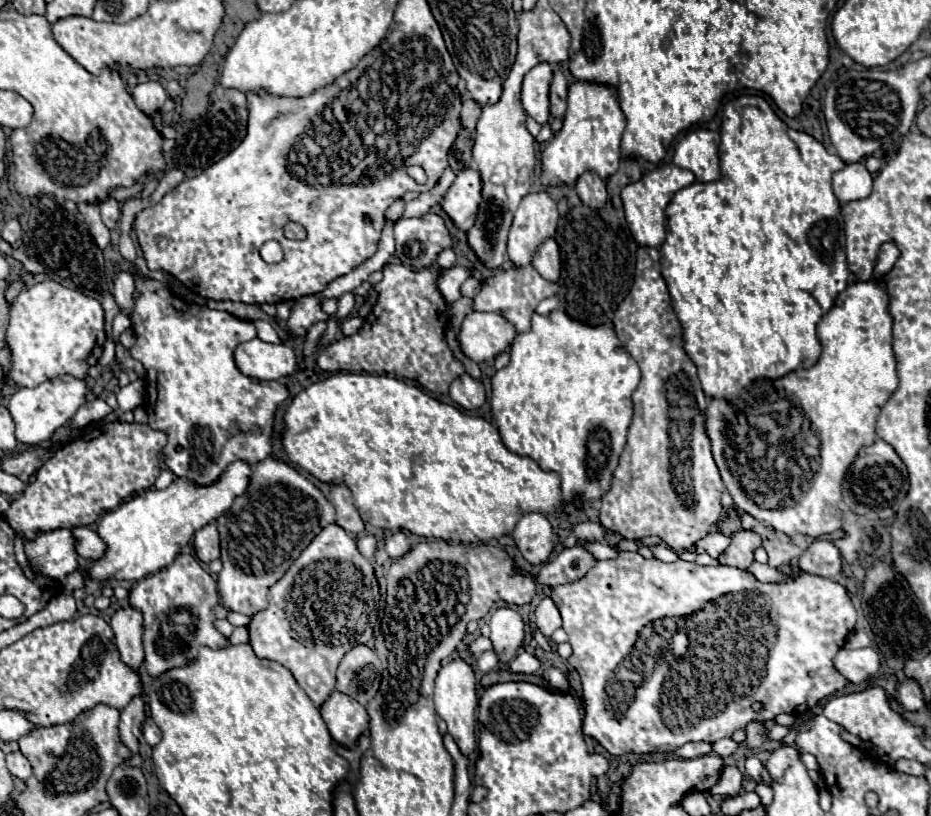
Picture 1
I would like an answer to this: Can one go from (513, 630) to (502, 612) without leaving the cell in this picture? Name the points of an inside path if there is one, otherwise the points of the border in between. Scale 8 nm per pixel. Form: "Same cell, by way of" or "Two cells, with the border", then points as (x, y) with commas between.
Same cell, by way of (512, 621)

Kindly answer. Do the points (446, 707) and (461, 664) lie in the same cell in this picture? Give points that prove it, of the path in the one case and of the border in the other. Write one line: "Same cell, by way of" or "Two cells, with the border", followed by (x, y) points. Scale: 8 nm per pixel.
Same cell, by way of (455, 688)

